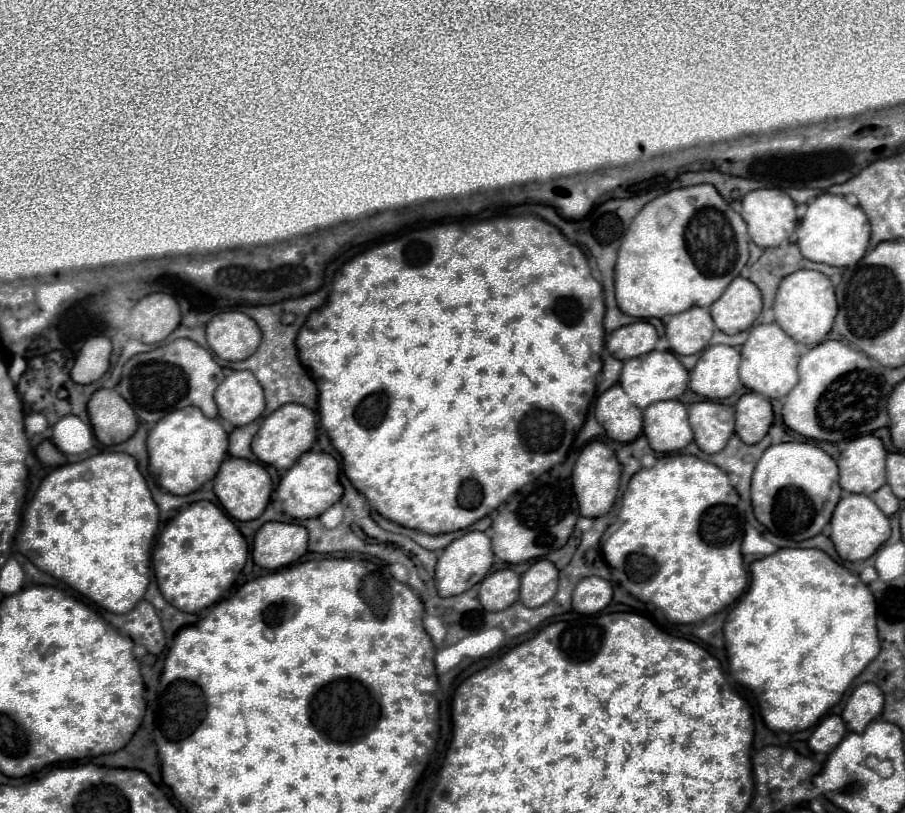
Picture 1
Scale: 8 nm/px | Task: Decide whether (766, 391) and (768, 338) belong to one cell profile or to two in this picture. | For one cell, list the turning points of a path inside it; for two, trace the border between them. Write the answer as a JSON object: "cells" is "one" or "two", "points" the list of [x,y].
{"cells":"one","points":[[768,390]]}

